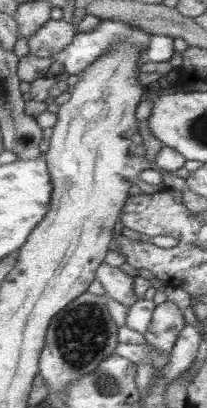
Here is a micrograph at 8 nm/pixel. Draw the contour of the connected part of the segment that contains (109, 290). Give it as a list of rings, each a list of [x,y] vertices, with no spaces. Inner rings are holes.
[[[104,262],[95,270],[95,278],[103,286],[105,295],[109,298],[131,306],[137,298],[133,293],[133,279],[118,268],[111,268]]]

